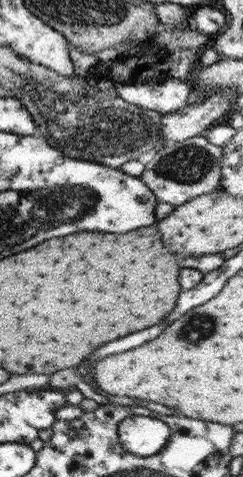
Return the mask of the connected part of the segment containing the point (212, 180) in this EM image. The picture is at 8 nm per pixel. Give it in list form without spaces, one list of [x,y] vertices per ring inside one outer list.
[[[202,134],[180,143],[171,143],[158,150],[156,156],[145,164],[144,172],[138,178],[154,192],[156,200],[177,207],[192,198],[220,190],[223,178],[222,163],[220,163],[222,156],[223,148],[211,144]]]

